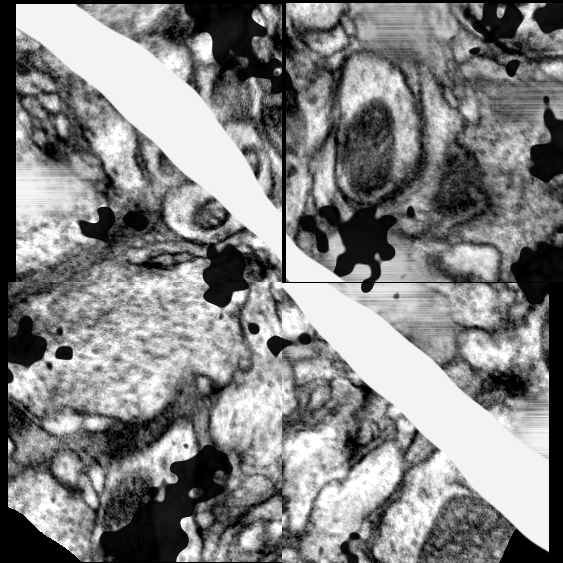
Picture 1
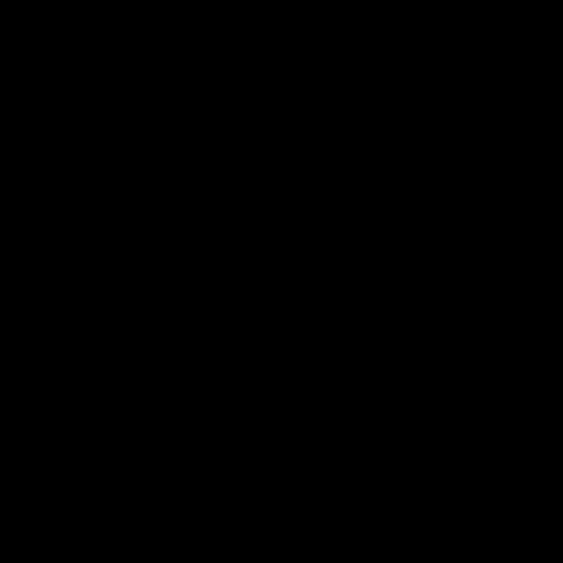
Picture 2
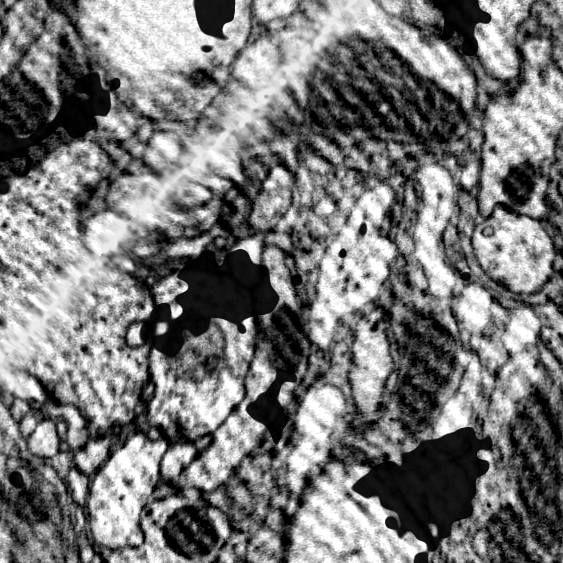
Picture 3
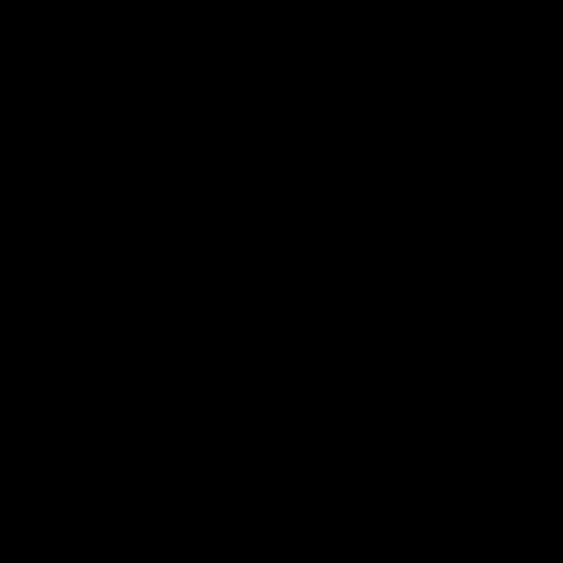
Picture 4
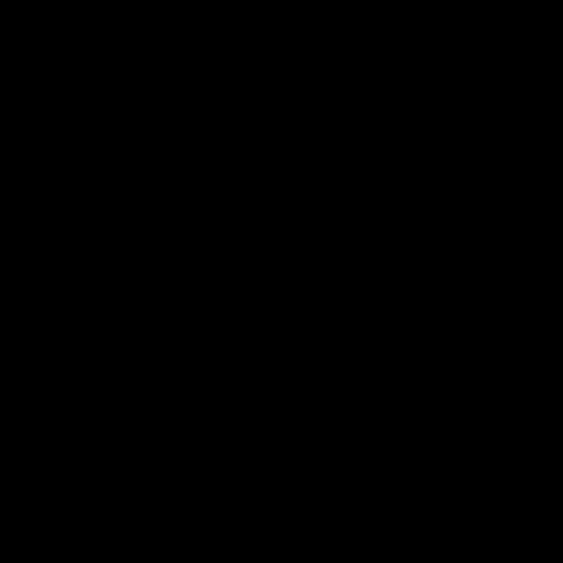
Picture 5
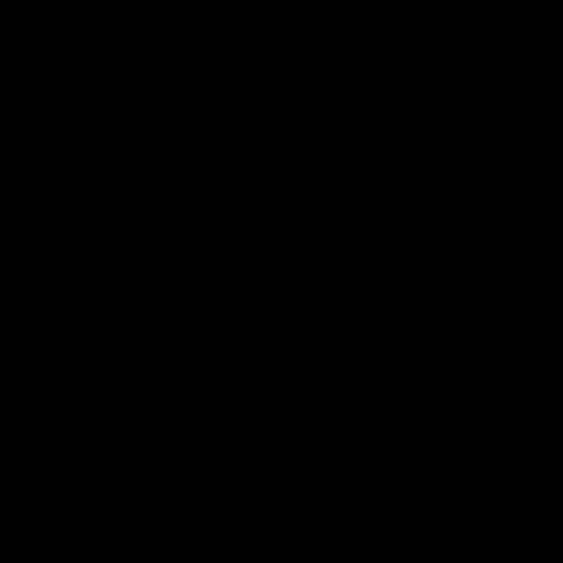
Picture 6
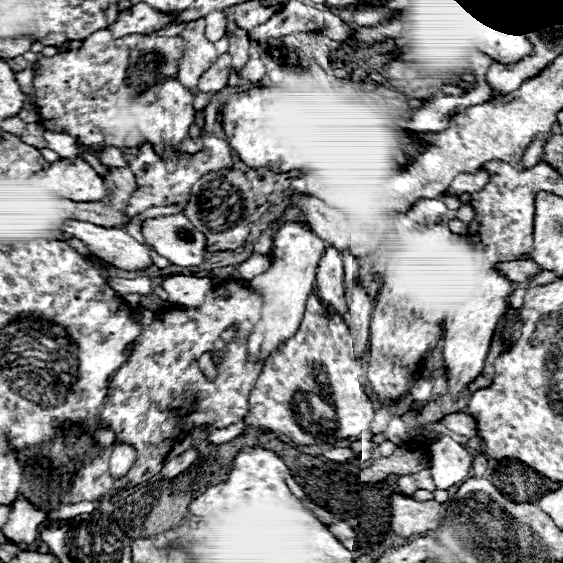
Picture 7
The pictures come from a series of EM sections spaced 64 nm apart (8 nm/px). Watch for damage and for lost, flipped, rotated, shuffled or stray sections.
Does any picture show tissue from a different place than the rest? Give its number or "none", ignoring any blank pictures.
3

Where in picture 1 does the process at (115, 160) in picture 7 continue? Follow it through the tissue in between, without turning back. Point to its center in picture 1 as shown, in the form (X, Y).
(269, 10)

